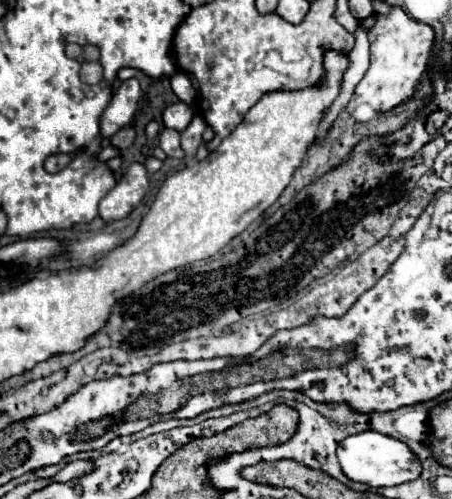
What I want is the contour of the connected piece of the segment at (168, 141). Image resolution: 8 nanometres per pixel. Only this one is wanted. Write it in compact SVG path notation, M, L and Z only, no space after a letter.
M163 129L159 135L159 147L165 151L167 157L185 157L179 145L179 133L175 129Z

